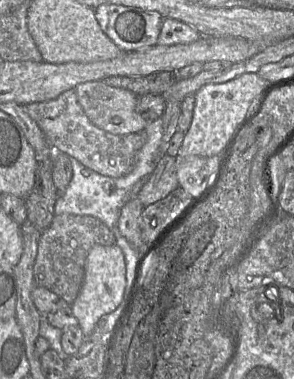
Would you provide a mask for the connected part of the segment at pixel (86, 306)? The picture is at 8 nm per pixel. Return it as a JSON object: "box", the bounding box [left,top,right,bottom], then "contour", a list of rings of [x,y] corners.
{"box":[70,244,126,336],"contour":[[[115,244],[110,246],[95,245],[89,251],[83,283],[80,291],[70,306],[78,320],[84,336],[90,336],[99,319],[114,311],[122,302],[126,287],[126,263],[121,248]]]}

